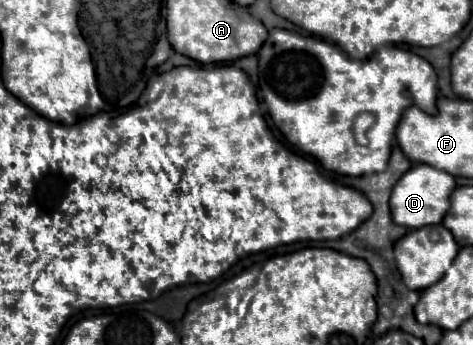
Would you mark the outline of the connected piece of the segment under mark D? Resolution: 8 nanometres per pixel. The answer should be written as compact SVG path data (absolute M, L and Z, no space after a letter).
M422 163L412 165L412 169L406 171L392 189L392 197L390 197L392 221L396 225L410 229L420 229L422 225L440 223L446 211L450 209L450 193L454 191L454 187L456 183L450 173L434 169L432 165L422 165Z

